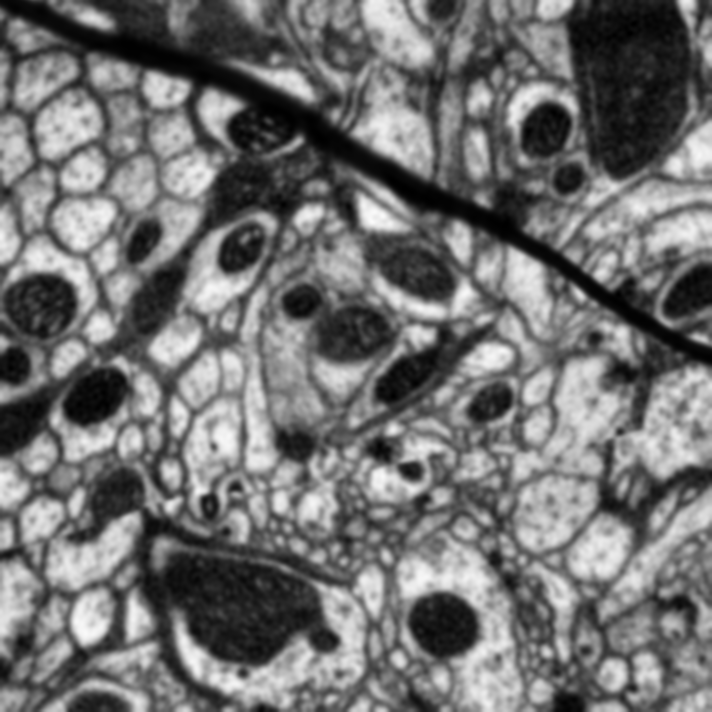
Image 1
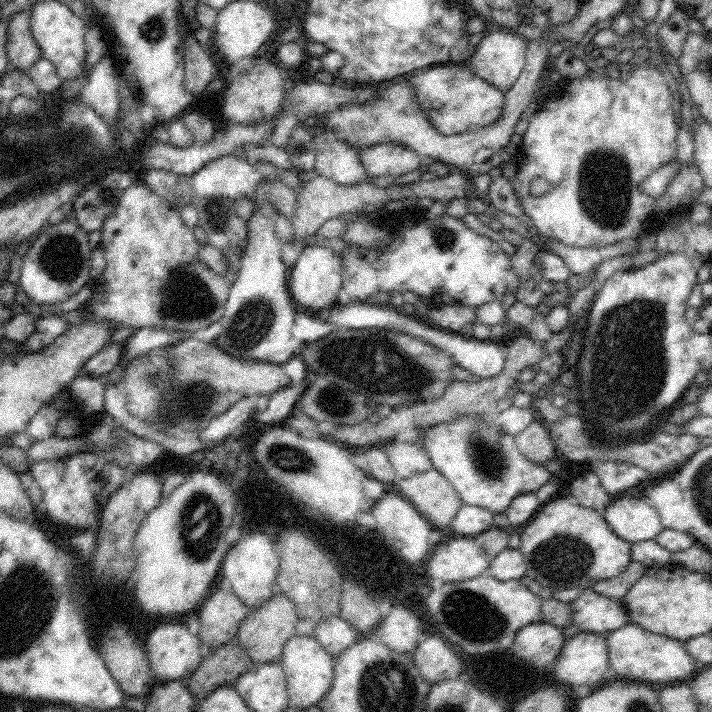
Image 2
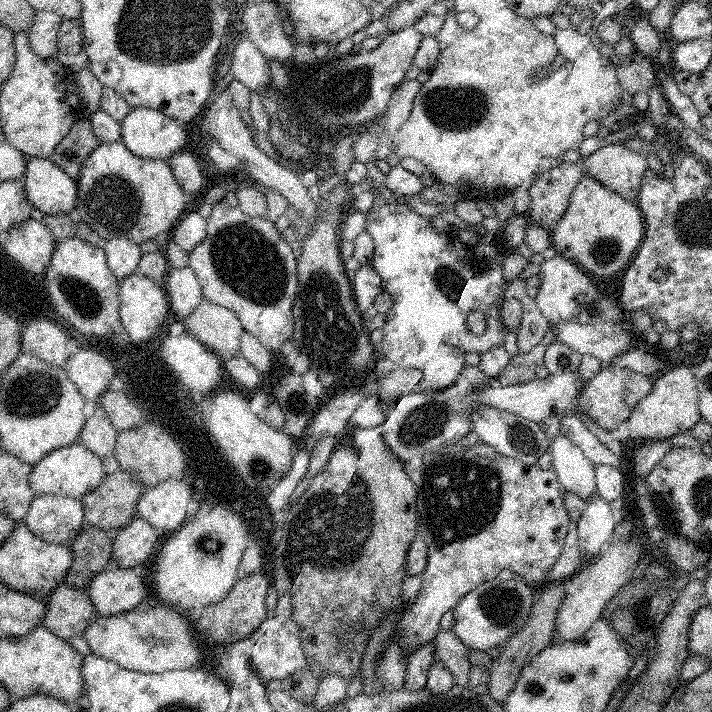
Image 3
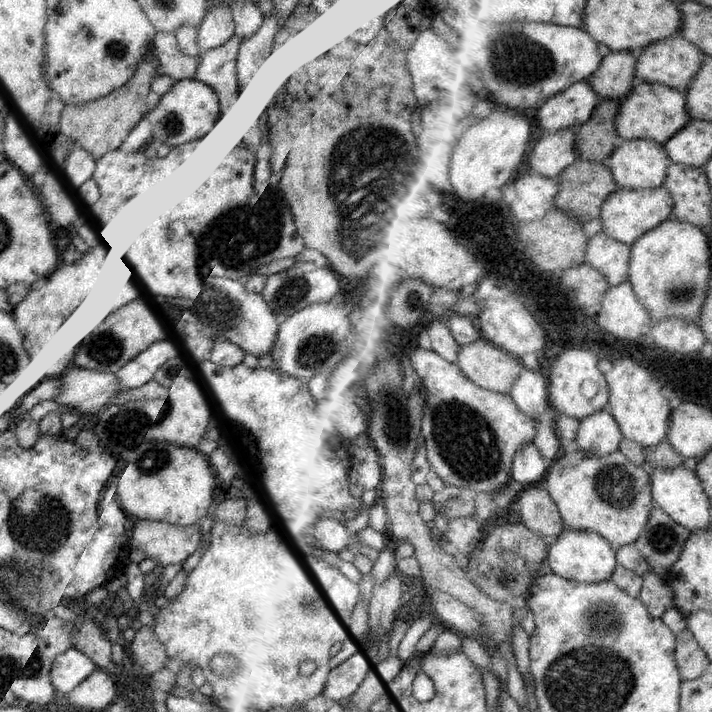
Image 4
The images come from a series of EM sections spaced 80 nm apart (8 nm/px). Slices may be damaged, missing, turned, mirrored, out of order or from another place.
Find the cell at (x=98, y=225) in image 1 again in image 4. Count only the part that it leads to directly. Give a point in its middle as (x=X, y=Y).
(x=629, y=214)

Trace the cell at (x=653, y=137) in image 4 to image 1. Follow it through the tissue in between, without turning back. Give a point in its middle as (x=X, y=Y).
(x=71, y=120)

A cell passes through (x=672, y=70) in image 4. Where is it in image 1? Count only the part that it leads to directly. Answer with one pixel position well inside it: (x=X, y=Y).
(x=35, y=79)

